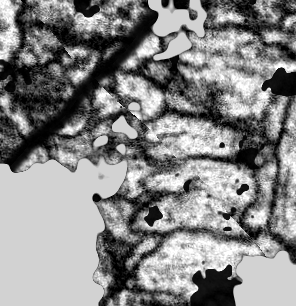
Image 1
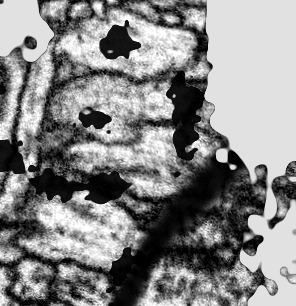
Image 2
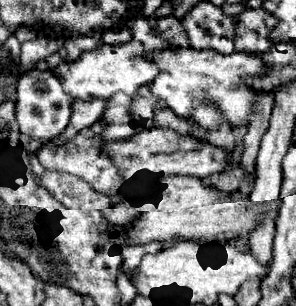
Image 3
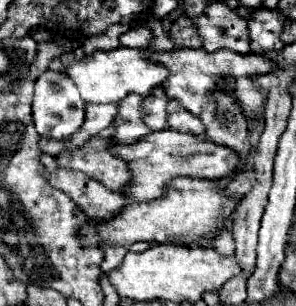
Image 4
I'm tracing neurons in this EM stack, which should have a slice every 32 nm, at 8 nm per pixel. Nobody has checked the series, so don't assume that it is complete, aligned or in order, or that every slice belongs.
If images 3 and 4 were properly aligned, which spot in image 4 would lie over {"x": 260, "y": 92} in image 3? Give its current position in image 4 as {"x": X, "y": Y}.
{"x": 276, "y": 93}

